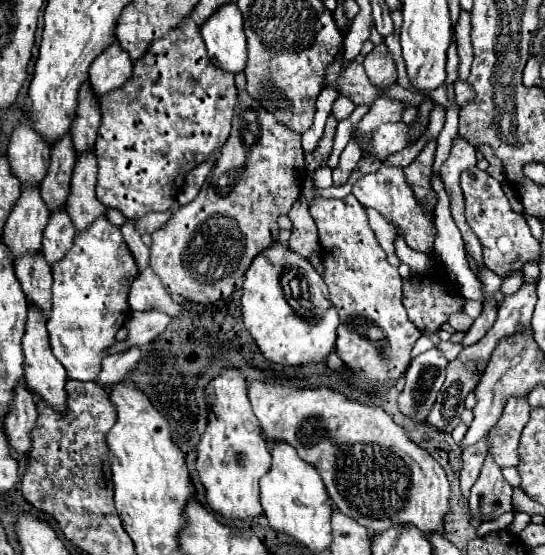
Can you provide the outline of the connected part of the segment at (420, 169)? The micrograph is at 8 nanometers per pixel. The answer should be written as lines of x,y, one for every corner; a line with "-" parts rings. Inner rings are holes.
430,141
420,151
420,155
404,169
404,175
408,183
412,185
416,199
420,199
420,203
426,209
432,209
436,205
436,193
430,187
430,171
434,163
434,153
436,153
436,141

